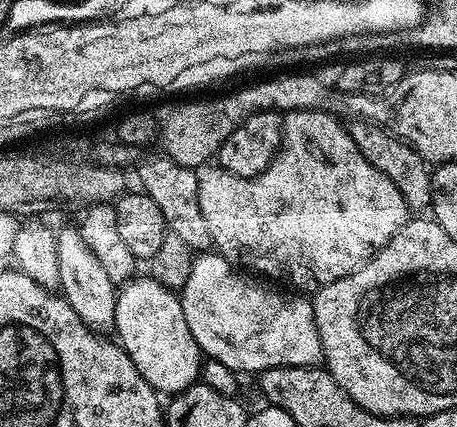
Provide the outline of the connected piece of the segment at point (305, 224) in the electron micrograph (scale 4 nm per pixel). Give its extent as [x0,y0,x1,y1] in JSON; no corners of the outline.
[197,111,411,293]

